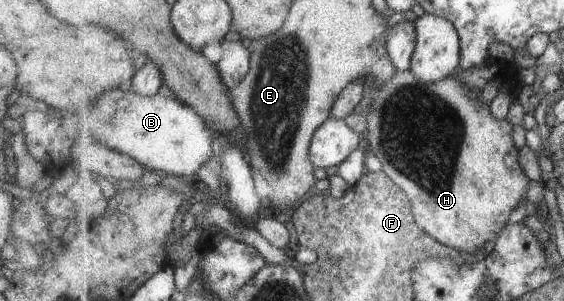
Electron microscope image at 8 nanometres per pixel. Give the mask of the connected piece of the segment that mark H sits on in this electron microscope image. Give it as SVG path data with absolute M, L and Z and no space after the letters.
M460 69L448 78L439 82L426 82L419 78L412 70L411 71L398 71L397 74L383 87L380 88L376 99L371 105L371 110L367 113L368 129L365 133L365 143L370 150L380 159L383 164L383 170L407 192L408 197L411 199L415 210L415 216L419 226L433 238L447 246L459 249L460 251L475 254L476 250L480 250L490 242L490 240L497 241L503 231L507 228L506 222L510 218L510 214L522 204L527 202L528 190L530 190L530 176L526 174L524 166L520 164L520 148L516 146L514 140L514 128L516 126L506 119L497 118L488 105L481 98L481 91L470 87L463 81L459 75Z

